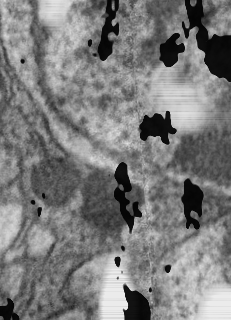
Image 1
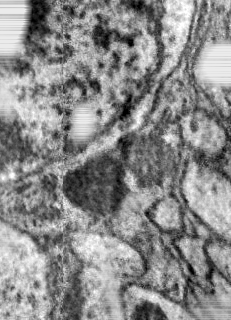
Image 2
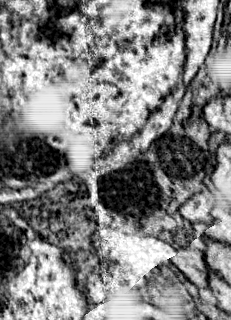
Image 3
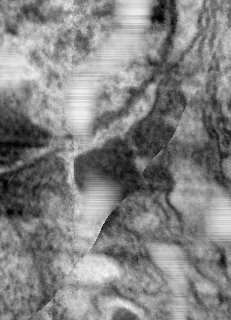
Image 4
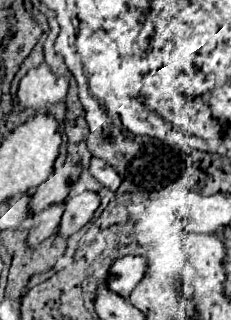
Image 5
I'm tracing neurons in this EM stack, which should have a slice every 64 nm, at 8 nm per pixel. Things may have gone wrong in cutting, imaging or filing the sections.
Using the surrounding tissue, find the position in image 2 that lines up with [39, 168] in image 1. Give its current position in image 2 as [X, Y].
[165, 147]

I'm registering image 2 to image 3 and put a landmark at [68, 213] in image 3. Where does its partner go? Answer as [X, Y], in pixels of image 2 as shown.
[32, 206]

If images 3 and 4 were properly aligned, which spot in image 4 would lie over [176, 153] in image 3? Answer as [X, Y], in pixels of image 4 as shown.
[155, 138]

